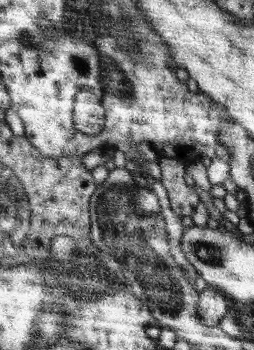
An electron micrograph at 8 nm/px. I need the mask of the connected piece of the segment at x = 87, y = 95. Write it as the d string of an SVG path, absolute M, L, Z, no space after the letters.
M82 88L76 95L72 117L74 128L82 134L96 136L104 130L105 108L90 89Z

